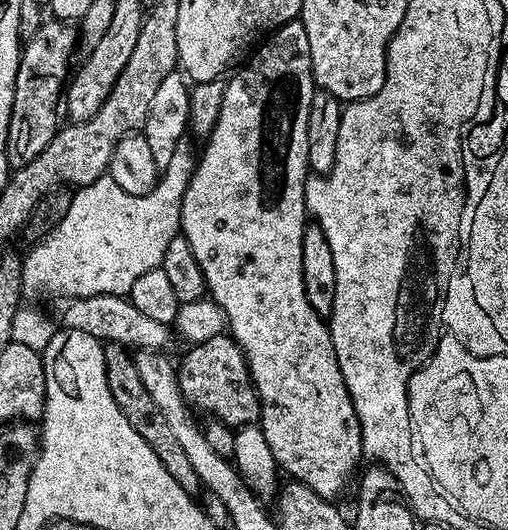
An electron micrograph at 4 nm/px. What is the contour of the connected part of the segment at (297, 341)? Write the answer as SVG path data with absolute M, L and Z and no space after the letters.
M300 18L283 23L272 32L273 35L261 48L244 60L245 67L238 66L228 76L224 84L222 101L219 105L217 120L204 140L205 148L201 151L201 160L193 171L193 176L185 183L185 192L181 195L181 230L187 245L191 245L191 253L195 253L195 261L199 261L199 269L203 269L205 290L208 298L215 300L225 315L228 334L241 347L245 360L249 363L249 375L253 379L253 388L261 399L261 417L259 425L263 429L263 437L267 437L267 445L271 445L271 453L275 457L278 468L285 471L298 483L307 484L317 495L330 501L345 487L349 478L354 478L358 470L357 458L362 458L361 426L351 405L351 397L347 393L347 385L343 381L343 373L339 369L339 361L335 357L333 342L329 336L326 320L311 309L307 301L307 293L303 285L303 237L307 226L307 210L305 208L305 179L310 170L308 163L308 109L315 92L313 66L311 65L311 45L307 45L307 29L303 29Z

